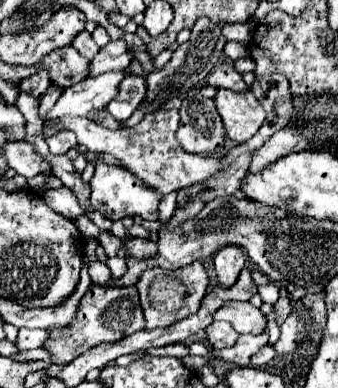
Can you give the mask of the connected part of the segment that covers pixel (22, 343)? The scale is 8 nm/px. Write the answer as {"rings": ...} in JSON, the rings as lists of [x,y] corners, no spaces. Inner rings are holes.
{"rings":[[[20,329],[16,347],[20,351],[30,351],[30,349],[44,347],[46,341],[48,341],[48,331],[44,331],[44,329]]]}

